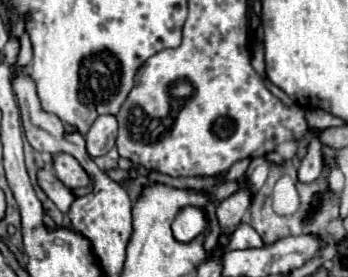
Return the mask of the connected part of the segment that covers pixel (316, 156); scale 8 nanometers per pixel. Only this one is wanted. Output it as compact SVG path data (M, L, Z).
M312 130L308 134L308 154L304 156L300 168L298 168L298 180L300 182L314 182L316 178L320 178L322 170L324 170L324 144L320 142L318 136L320 130Z

